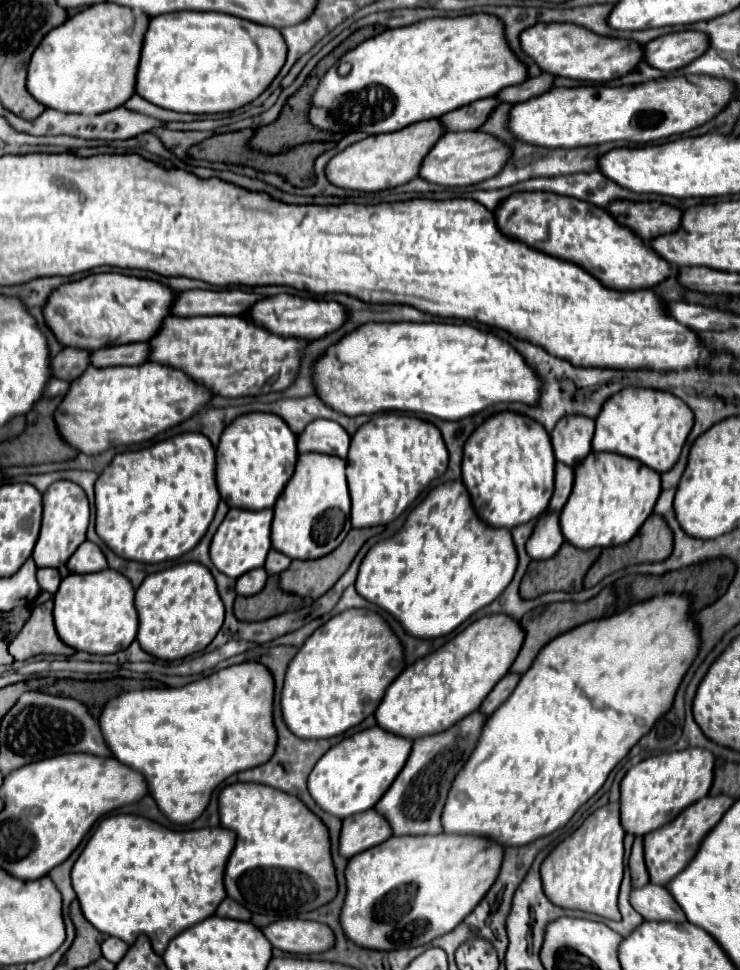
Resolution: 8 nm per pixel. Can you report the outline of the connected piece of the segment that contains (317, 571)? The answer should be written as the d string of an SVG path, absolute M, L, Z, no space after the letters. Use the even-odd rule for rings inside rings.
M350 530L348 536L344 538L344 542L328 556L322 556L320 560L294 560L290 564L290 568L280 574L280 588L284 592L290 592L290 594L298 594L298 596L310 596L314 600L318 600L322 594L326 594L336 582L338 578L348 570L348 566L352 564L354 556L358 554L358 550L362 548L362 544L374 534L374 530ZM294 572L296 572L296 580L294 580Z

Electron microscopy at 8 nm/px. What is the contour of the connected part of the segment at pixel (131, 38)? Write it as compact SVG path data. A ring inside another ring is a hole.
M94 4L72 18L68 18L60 28L54 28L44 36L32 60L28 64L26 88L28 92L46 108L54 108L58 112L70 114L104 114L124 102L134 94L136 84L136 64L140 60L140 48L144 40L144 32L148 28L148 16L140 16L140 12L132 12L130 8L116 8L116 4Z

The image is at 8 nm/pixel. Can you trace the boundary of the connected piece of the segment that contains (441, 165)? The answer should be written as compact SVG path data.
M478 130L448 132L426 154L418 176L438 186L474 186L482 180L492 178L496 172L500 172L500 168L504 166L504 160L508 160L508 148L500 144L494 136L482 134Z

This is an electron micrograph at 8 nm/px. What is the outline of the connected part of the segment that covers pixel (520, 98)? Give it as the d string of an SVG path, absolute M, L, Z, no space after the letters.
M536 76L536 78L528 78L524 80L522 84L516 84L516 86L510 86L510 88L504 88L496 94L496 98L500 102L508 102L508 104L516 104L516 102L524 102L524 100L530 100L534 96L540 96L544 94L546 90L550 90L552 86L552 80L554 76Z

